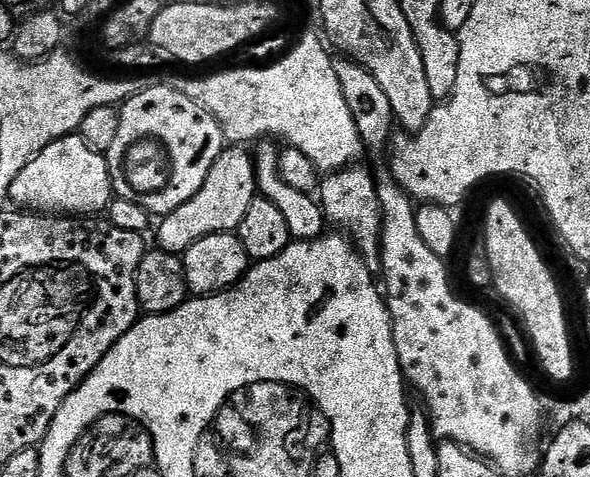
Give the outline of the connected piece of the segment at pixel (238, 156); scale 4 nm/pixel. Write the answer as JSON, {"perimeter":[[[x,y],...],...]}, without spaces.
{"perimeter":[[[239,144],[228,145],[217,156],[213,168],[209,168],[209,176],[205,176],[205,184],[201,184],[199,191],[185,200],[181,208],[162,215],[158,249],[182,256],[205,236],[238,231],[241,219],[245,217],[249,204],[253,204],[256,196],[255,159],[252,151]]]}

